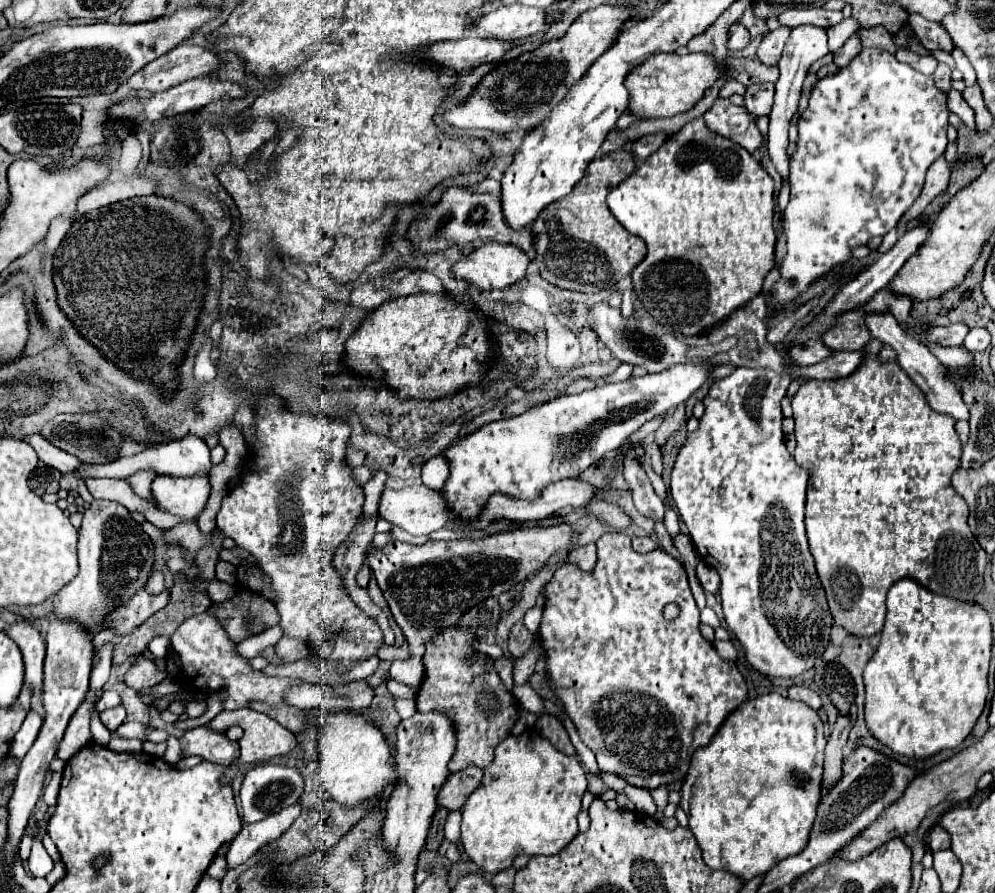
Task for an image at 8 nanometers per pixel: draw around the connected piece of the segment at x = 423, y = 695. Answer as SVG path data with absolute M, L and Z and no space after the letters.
M460 625L438 631L424 651L424 681L416 693L416 709L424 711L442 711L454 719L456 731L456 749L448 764L450 773L461 771L472 763L476 767L486 767L494 759L494 749L504 741L518 719L516 701L512 693L504 689L502 679L496 669L488 663L470 663L466 661L466 651L476 651L472 639L476 633Z

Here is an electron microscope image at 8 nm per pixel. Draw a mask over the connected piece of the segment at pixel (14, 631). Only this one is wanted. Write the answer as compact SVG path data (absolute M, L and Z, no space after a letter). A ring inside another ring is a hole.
M20 619L14 621L6 633L16 641L24 655L24 665L26 665L26 679L24 683L32 687L34 695L42 693L42 669L44 669L44 651L46 651L46 641L36 627L34 621L30 619Z

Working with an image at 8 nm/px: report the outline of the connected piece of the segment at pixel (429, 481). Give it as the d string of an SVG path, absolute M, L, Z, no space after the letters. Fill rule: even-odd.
M432 457L424 463L422 467L422 475L420 475L420 483L430 487L430 489L442 489L444 481L448 477L448 461L444 457Z

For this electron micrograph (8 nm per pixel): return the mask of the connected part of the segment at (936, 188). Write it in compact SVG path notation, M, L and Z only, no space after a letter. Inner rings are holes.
M938 157L938 161L934 161L934 165L930 165L930 169L926 173L926 183L924 183L922 193L916 197L916 201L912 203L912 207L898 221L898 225L896 225L898 235L906 233L908 221L918 219L922 215L922 211L926 209L926 205L948 187L948 181L950 181L950 167L948 167L948 163L946 163L944 157Z

